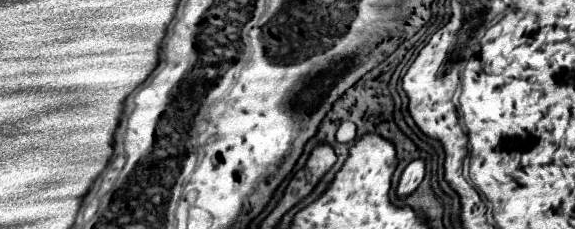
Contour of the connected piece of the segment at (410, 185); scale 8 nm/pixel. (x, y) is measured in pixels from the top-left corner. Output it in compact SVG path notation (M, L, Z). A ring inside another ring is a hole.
M415 159L411 161L403 175L401 175L401 181L399 181L399 187L397 187L397 195L409 195L417 189L417 185L423 181L425 177L425 161L423 159Z

